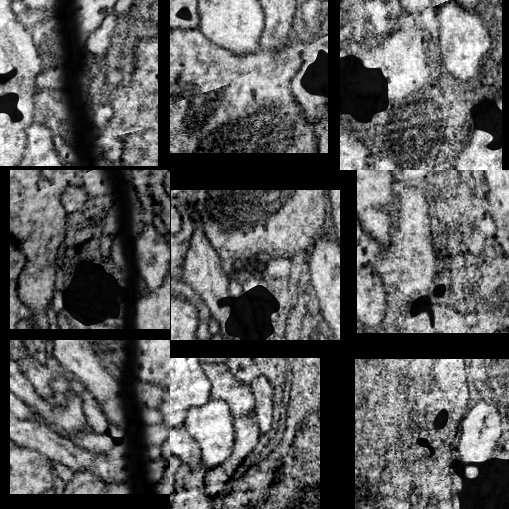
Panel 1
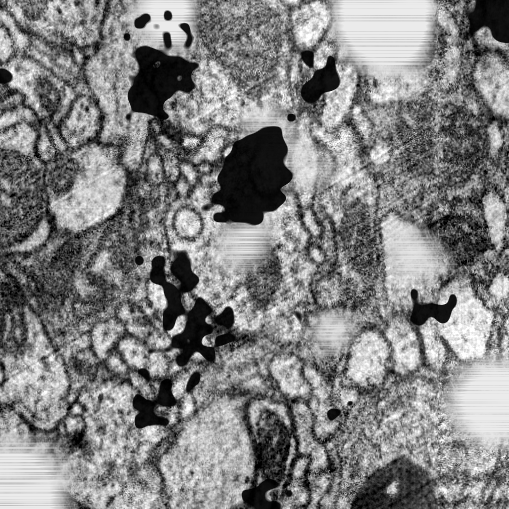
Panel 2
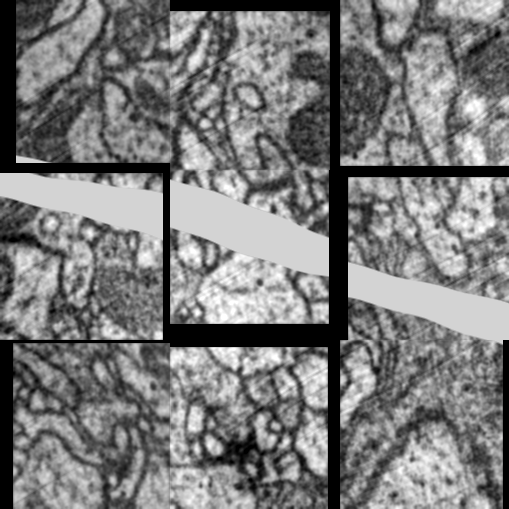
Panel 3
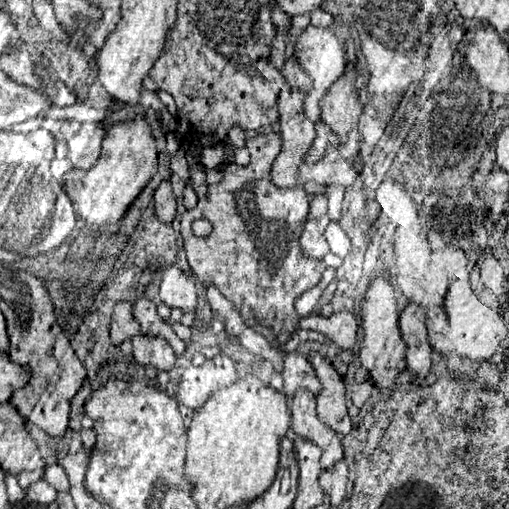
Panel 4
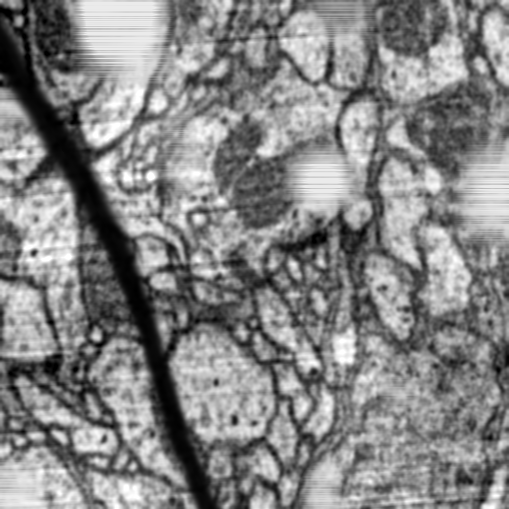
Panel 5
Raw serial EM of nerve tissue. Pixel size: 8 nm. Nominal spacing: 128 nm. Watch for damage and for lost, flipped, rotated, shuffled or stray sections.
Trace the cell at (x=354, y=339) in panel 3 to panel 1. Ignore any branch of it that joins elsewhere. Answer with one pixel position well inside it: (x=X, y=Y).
(x=225, y=387)

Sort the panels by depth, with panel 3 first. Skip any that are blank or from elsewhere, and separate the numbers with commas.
3, 1, 5, 4, 2

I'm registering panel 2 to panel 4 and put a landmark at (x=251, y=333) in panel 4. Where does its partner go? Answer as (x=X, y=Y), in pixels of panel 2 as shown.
(x=238, y=320)

